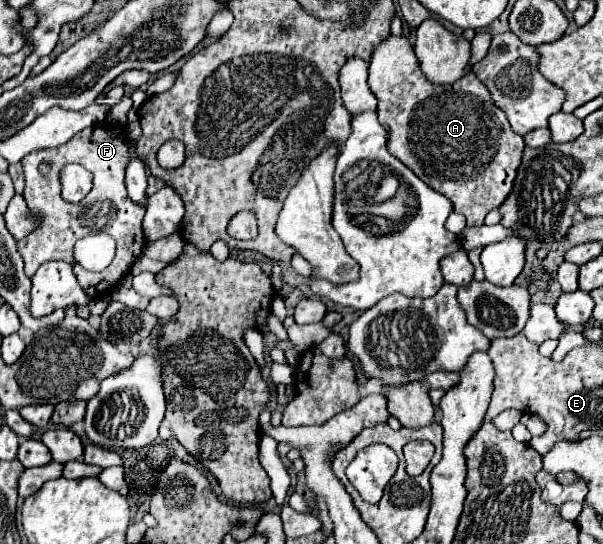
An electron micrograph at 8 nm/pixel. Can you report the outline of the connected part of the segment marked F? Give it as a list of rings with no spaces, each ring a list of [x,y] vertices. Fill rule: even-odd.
[[[102,121],[98,125],[86,127],[82,133],[74,135],[62,147],[44,149],[42,153],[32,153],[30,157],[22,159],[24,175],[26,175],[26,189],[22,197],[30,205],[30,209],[34,209],[34,213],[42,213],[40,229],[30,233],[22,241],[18,241],[18,251],[26,263],[28,277],[32,277],[36,269],[50,259],[74,263],[74,255],[72,255],[74,241],[84,235],[96,233],[96,231],[110,233],[118,241],[118,247],[116,247],[114,261],[108,265],[108,269],[100,273],[90,273],[90,271],[84,271],[80,265],[74,265],[74,275],[78,277],[78,283],[86,289],[86,293],[92,299],[100,297],[106,291],[110,293],[110,289],[118,283],[118,279],[122,279],[130,271],[130,267],[142,255],[142,247],[146,243],[144,233],[142,233],[142,217],[146,211],[144,207],[138,209],[138,205],[130,201],[126,193],[126,185],[124,185],[126,165],[130,163],[132,153],[136,153],[134,145],[136,141],[126,135],[126,125],[112,125],[110,121]],[[40,163],[48,163],[50,171],[42,175],[38,169]],[[66,163],[78,163],[94,175],[92,191],[78,205],[66,203],[58,193],[60,191],[58,173]]]

